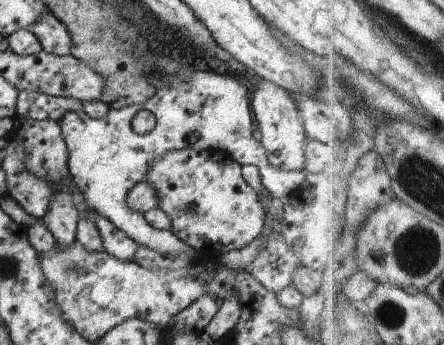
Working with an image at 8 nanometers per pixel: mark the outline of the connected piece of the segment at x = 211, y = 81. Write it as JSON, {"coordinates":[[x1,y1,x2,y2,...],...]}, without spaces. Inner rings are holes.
{"coordinates":[[185,70,184,73,177,73,166,85,156,88,152,96,143,106,129,105,122,109,110,109,106,118,93,120,84,111,65,113,62,121,63,140,68,150,68,169,74,183,83,193,87,204,96,213,103,215,110,220,119,230,128,234,137,245,145,245,153,250,166,254,192,254,191,261,196,262,192,248,188,247,180,238,177,238,171,230,153,228,144,219,142,213,132,210,128,206,127,197,130,190,145,180,151,165,168,152,181,149,190,149,197,152,215,152,224,157,232,158,240,165,253,165,259,169,259,174,264,190,274,199,280,200,283,204,290,201,296,195,304,180,304,171,284,171,270,165,264,146,256,140,252,131,252,114,250,114,250,101,248,101,248,90,244,84,240,84,232,76,220,75,216,72,198,72,198,70],[145,109,151,113,156,120,156,126,147,134,136,134,132,129,132,118,138,110]]}

